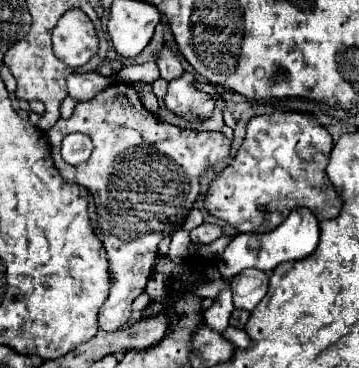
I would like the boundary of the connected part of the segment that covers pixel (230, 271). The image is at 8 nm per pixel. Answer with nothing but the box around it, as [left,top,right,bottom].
[218,208,320,282]

